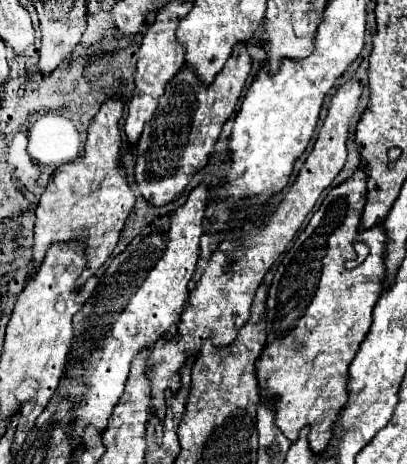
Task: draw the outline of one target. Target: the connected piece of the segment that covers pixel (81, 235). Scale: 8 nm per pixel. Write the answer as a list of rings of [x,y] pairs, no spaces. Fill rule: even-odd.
[[[113,97],[103,103],[101,111],[93,117],[89,125],[89,135],[85,143],[85,153],[69,165],[61,165],[55,169],[49,187],[41,195],[41,201],[35,209],[35,245],[33,245],[33,269],[37,269],[47,249],[53,243],[71,243],[79,241],[85,247],[87,267],[85,275],[79,279],[79,289],[85,285],[89,277],[93,277],[99,267],[105,265],[113,249],[117,247],[119,233],[125,225],[125,219],[135,205],[135,195],[125,177],[125,169],[119,163],[121,151],[121,131],[119,121],[123,117],[123,99]]]

